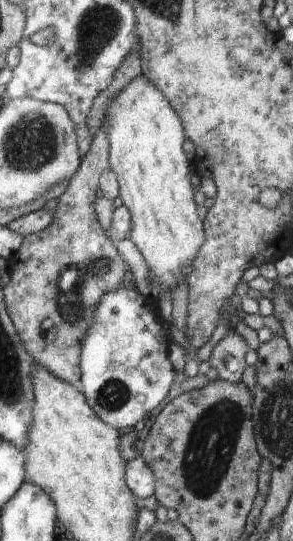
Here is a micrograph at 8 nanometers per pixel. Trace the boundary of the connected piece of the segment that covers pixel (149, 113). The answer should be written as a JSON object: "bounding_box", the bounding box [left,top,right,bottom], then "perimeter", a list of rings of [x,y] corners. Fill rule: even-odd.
{"bounding_box":[104,75,205,290],"perimeter":[[[143,75],[139,77],[135,77],[135,79],[131,79],[129,81],[129,85],[125,85],[121,91],[119,91],[119,95],[111,101],[111,105],[107,107],[107,113],[105,113],[104,123],[107,123],[107,141],[109,141],[109,149],[108,151],[108,160],[109,167],[115,173],[115,177],[117,178],[117,183],[119,184],[119,193],[118,196],[121,197],[123,201],[123,206],[125,206],[130,213],[132,228],[131,233],[129,233],[128,239],[133,241],[135,247],[139,250],[139,253],[143,255],[143,259],[145,259],[145,263],[147,263],[147,267],[149,267],[149,274],[153,279],[157,279],[160,287],[163,289],[171,290],[173,287],[177,287],[177,283],[179,283],[179,279],[186,275],[189,271],[189,267],[193,260],[195,259],[195,255],[199,251],[199,247],[203,245],[203,241],[205,241],[205,230],[203,227],[204,220],[201,220],[199,217],[199,213],[197,213],[197,203],[195,203],[195,193],[196,193],[196,184],[197,184],[197,176],[198,173],[193,169],[193,163],[188,162],[187,157],[185,157],[185,151],[183,151],[183,143],[185,143],[185,134],[183,129],[183,124],[179,114],[171,107],[167,98]]]}

